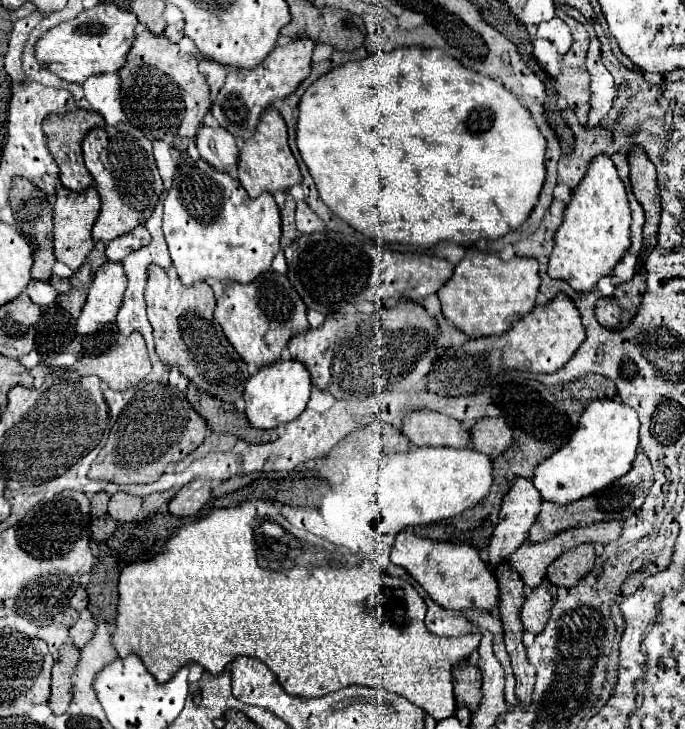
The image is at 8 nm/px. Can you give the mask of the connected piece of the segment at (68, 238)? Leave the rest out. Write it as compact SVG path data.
M62 185L56 187L56 203L54 203L54 253L56 259L66 263L72 271L76 271L88 257L88 253L94 249L92 241L92 225L100 211L100 199L94 187L88 187L86 191L72 191Z

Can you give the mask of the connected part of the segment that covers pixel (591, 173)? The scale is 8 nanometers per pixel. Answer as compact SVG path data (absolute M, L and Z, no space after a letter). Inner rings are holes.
M606 153L596 155L578 187L572 191L572 199L564 209L562 223L554 233L554 249L548 261L548 275L564 279L572 289L588 293L596 287L602 275L610 275L616 261L630 247L630 205L626 187L618 179L614 163Z

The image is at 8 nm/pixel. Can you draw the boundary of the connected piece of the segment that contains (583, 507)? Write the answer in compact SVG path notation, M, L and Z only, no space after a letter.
M638 451L636 459L632 463L632 469L624 477L610 483L606 489L602 489L602 491L598 491L594 495L588 495L586 499L578 499L576 503L568 503L564 507L544 499L542 509L540 509L534 525L530 527L530 541L540 543L544 539L550 539L558 531L588 525L588 523L596 523L596 521L610 521L610 519L624 521L628 515L632 515L632 513L636 513L640 509L640 505L644 503L644 499L648 495L648 489L650 489L652 481L654 481L652 479L652 465L650 465L648 457L642 451Z

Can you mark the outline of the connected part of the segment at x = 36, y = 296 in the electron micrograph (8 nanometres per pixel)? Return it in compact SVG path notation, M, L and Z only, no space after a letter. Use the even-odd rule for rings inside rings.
M30 279L26 293L28 293L28 297L30 297L36 305L40 305L40 307L46 307L46 305L54 303L54 299L56 299L56 295L58 295L56 289L54 289L50 283L38 281L38 279Z

